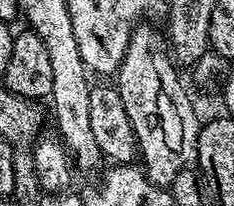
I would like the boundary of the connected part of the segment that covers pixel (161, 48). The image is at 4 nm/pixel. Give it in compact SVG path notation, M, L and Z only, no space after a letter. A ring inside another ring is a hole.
M138 25L116 72L120 101L124 101L128 121L132 121L132 129L138 138L141 170L157 187L165 188L169 188L176 175L198 158L200 118L192 108L186 107L190 103L190 95L178 80L174 67L176 63L163 34L161 37L154 25ZM178 107L186 107L182 115Z

